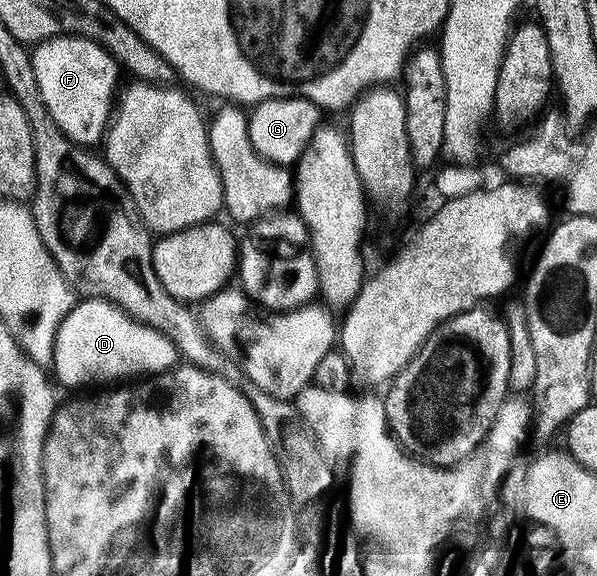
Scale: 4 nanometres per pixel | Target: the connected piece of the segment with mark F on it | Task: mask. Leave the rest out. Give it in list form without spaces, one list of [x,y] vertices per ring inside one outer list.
[[[51,37],[31,50],[31,58],[40,100],[54,123],[73,144],[99,146],[113,116],[121,84],[122,70],[115,59],[85,37]]]

